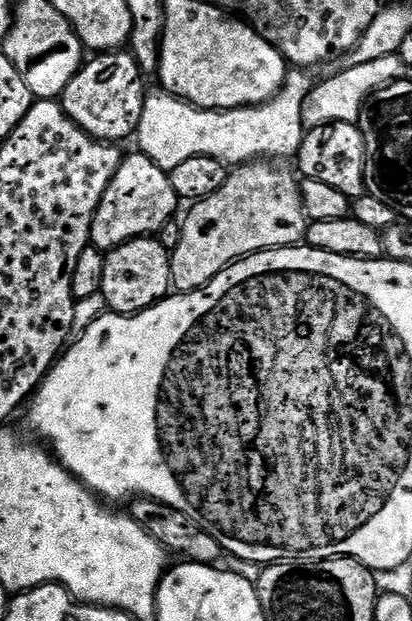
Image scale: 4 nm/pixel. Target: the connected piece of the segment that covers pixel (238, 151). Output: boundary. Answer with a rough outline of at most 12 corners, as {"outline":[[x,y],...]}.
{"outline":[[289,71],[251,108],[195,108],[149,91],[134,133],[171,173],[189,158],[229,166],[295,157],[314,85]]}

